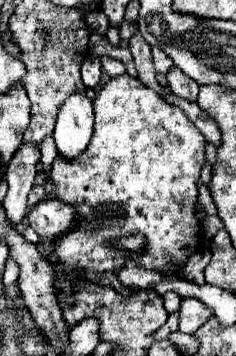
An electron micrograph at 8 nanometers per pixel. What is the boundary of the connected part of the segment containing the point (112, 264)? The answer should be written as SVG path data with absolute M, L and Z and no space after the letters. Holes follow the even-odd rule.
M125 73L109 79L109 83L97 93L95 99L95 133L91 137L89 147L75 161L63 161L61 157L57 157L51 171L55 197L71 203L81 217L77 229L57 239L55 257L63 267L65 275L69 279L79 277L73 273L73 267L91 269L99 273L117 271L129 259L155 271L171 261L187 261L201 247L203 227L195 217L195 203L197 181L207 161L205 145L205 137L201 137L197 127L185 117L185 113L175 105L169 105L165 99L153 93L153 89L147 89L137 77L129 77ZM119 233L143 233L147 237L145 253L131 257L131 253L111 249L107 245L107 239L119 237Z

